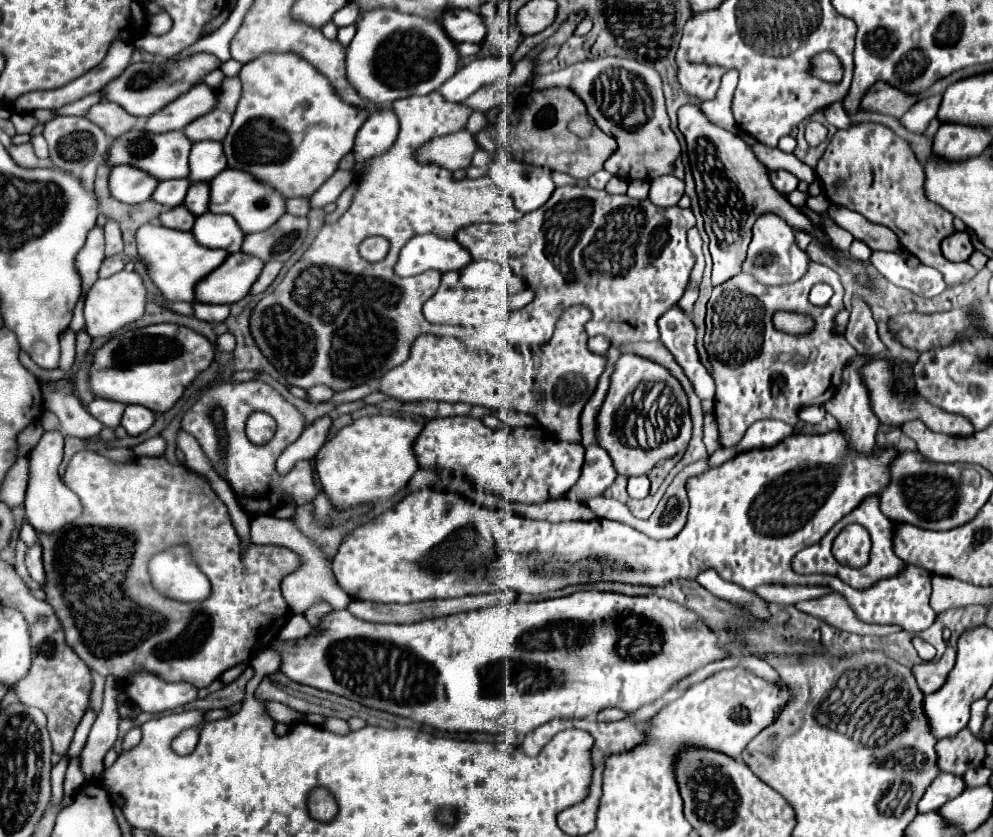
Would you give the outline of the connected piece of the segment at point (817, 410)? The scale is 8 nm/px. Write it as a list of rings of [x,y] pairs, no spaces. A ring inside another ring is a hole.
[[[814,406],[814,408],[802,408],[800,410],[800,420],[806,424],[818,424],[824,420],[826,410],[822,406]]]

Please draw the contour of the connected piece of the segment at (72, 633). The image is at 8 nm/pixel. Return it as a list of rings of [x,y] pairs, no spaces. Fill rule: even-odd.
[[[82,450],[70,460],[62,480],[80,498],[84,510],[76,518],[76,528],[56,534],[38,534],[44,548],[44,592],[46,602],[62,622],[68,644],[90,670],[96,670],[102,676],[124,678],[124,674],[144,668],[168,682],[188,682],[196,688],[206,688],[222,676],[222,672],[246,660],[258,648],[268,647],[276,639],[290,617],[280,582],[288,572],[294,572],[300,560],[288,548],[256,544],[250,544],[248,552],[242,556],[240,538],[232,526],[226,504],[212,492],[208,480],[196,476],[188,468],[170,464],[164,456],[136,458],[116,466],[102,454],[90,450]],[[164,544],[188,546],[196,566],[212,584],[212,596],[208,600],[194,604],[164,600],[164,596],[152,588],[146,566],[154,554],[164,550]]]

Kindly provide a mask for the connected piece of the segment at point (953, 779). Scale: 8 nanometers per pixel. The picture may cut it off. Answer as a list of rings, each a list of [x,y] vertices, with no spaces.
[[[940,774],[932,780],[932,784],[926,788],[922,800],[918,802],[918,812],[932,812],[938,810],[948,800],[956,798],[964,790],[964,780],[960,776],[952,774]]]

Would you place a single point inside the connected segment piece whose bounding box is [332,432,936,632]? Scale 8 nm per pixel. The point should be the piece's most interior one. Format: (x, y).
(748, 517)

